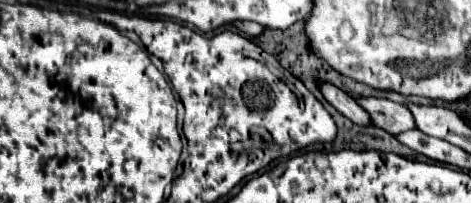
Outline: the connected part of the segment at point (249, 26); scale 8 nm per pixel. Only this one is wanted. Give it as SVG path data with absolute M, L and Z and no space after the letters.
M240 21L240 23L234 23L238 27L240 33L248 35L248 37L257 37L263 32L264 27L260 24L252 21Z

